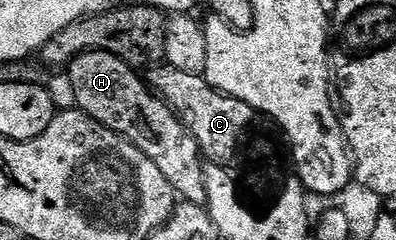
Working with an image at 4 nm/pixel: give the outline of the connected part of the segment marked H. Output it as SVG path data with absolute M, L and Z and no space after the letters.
M86 51L68 64L72 85L76 85L76 107L108 129L132 141L168 177L175 192L185 202L205 204L206 186L202 181L204 156L194 135L174 114L174 110L148 86L135 68L107 51Z

